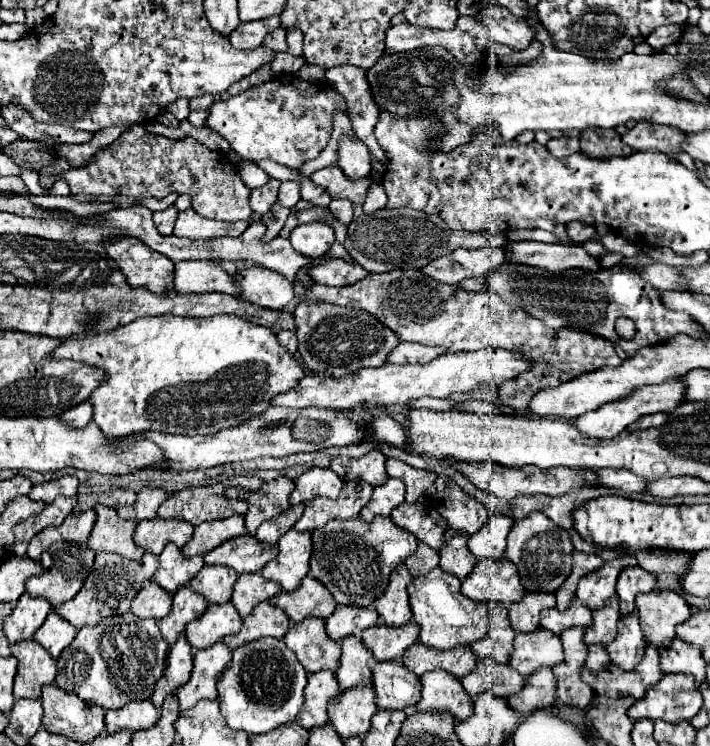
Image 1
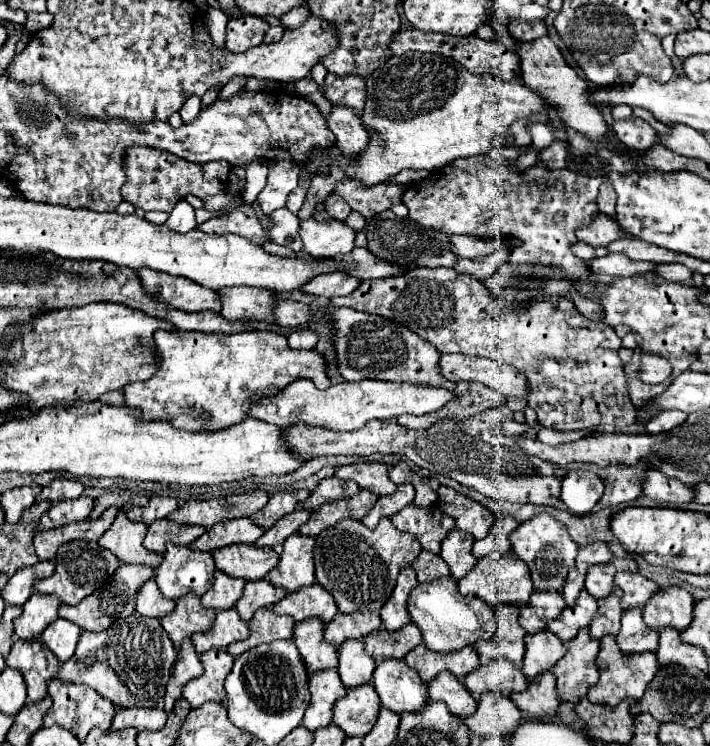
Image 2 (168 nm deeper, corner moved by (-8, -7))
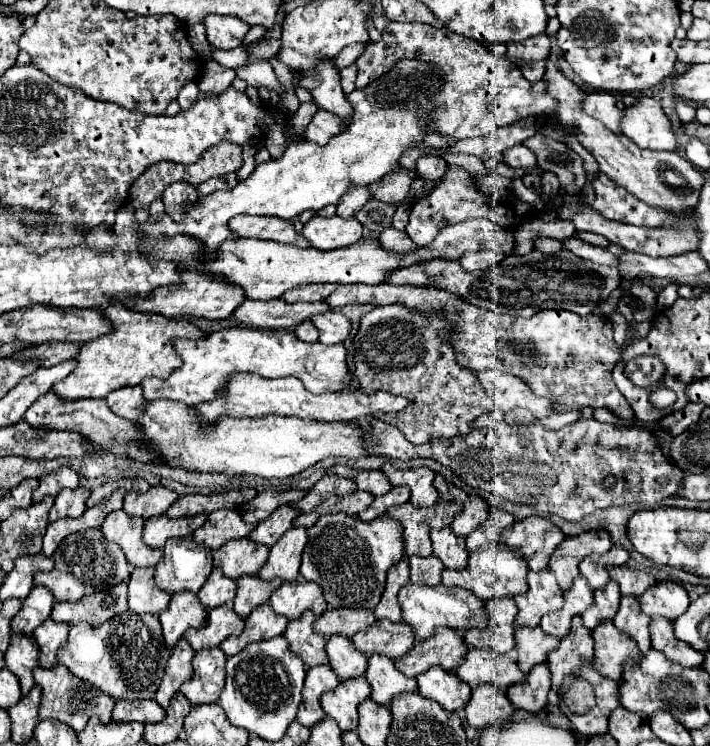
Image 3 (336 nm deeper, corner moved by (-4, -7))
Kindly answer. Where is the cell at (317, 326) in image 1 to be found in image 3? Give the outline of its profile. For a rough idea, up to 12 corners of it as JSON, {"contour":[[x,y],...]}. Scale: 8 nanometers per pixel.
{"contour":[[401,305],[361,317],[353,375],[411,401],[373,415],[411,443],[495,407],[449,325]]}

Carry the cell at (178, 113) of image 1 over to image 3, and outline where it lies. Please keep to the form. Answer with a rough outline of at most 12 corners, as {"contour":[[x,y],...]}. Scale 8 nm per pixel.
{"contour":[[197,83],[181,89],[177,103],[181,111],[195,105],[199,97]]}

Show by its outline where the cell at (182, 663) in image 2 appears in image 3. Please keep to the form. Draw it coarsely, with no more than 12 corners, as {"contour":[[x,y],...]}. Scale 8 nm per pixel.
{"contour":[[185,639],[175,645],[157,703],[167,709],[179,687],[191,679],[195,651]]}

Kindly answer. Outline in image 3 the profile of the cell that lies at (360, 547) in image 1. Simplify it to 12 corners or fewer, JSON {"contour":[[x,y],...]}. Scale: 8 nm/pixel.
{"contour":[[323,515],[301,575],[329,607],[373,609],[405,557],[387,515]]}

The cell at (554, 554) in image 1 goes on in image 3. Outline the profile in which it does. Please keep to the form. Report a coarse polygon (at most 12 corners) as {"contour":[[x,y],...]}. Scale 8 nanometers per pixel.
{"contour":[[537,515],[503,529],[501,541],[547,569],[565,535]]}

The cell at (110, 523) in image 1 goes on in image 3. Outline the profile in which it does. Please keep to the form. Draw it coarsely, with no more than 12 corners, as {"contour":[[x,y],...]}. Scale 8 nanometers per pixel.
{"contour":[[123,509],[101,525],[121,547],[131,569],[153,567],[163,557],[141,539],[143,519]]}

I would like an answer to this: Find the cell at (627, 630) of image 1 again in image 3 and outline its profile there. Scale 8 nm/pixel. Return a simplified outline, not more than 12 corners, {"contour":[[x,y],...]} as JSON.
{"contour":[[621,597],[613,625],[627,633],[641,653],[651,649],[649,621],[639,601]]}

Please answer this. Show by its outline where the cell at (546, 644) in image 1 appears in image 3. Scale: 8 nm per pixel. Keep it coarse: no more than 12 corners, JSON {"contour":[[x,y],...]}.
{"contour":[[517,627],[517,665],[527,675],[559,645],[541,627]]}

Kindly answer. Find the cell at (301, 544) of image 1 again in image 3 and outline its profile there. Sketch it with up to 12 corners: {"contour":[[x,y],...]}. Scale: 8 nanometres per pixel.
{"contour":[[293,527],[271,547],[261,579],[295,581],[307,531]]}

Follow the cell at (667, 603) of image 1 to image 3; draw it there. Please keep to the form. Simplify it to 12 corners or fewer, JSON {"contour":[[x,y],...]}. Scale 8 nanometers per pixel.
{"contour":[[673,581],[649,587],[641,611],[675,621],[689,607],[687,591]]}

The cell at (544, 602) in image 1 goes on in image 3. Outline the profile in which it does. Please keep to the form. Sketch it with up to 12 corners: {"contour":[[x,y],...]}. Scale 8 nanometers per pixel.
{"contour":[[551,569],[529,571],[529,591],[517,595],[519,627],[537,627],[563,607]]}

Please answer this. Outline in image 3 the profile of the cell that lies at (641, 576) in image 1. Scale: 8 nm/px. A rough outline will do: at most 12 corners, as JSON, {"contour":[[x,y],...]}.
{"contour":[[627,565],[609,567],[621,595],[641,597],[657,583],[649,573]]}

